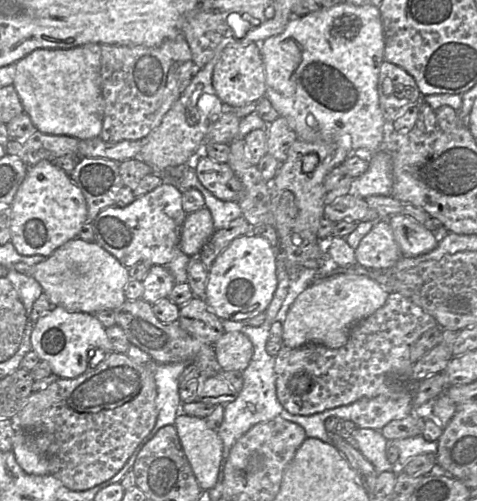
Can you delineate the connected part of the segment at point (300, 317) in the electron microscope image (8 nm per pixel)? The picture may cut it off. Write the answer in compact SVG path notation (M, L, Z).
M338 273L327 279L316 279L290 307L283 323L282 344L289 348L306 344L341 348L347 343L352 329L381 308L388 296L379 283L366 275Z

